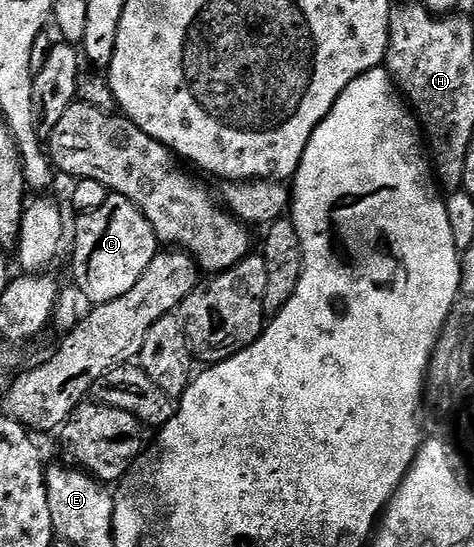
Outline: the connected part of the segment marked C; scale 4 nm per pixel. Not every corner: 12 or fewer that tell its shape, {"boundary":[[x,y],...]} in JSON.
{"boundary":[[110,193],[78,218],[73,278],[91,304],[131,292],[159,253]]}

